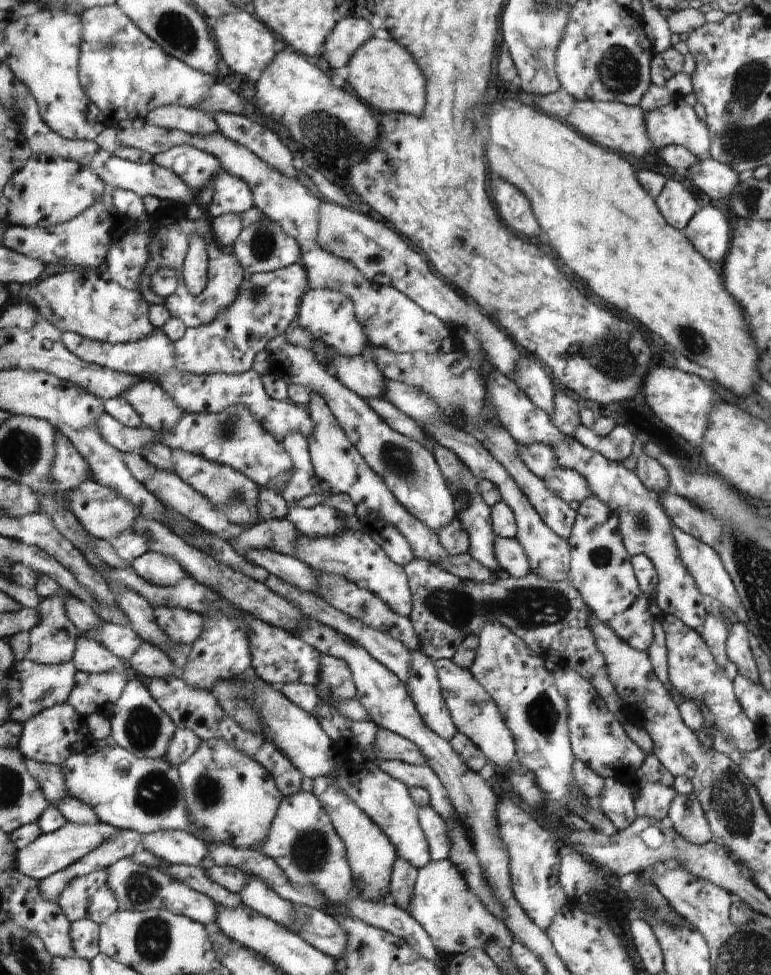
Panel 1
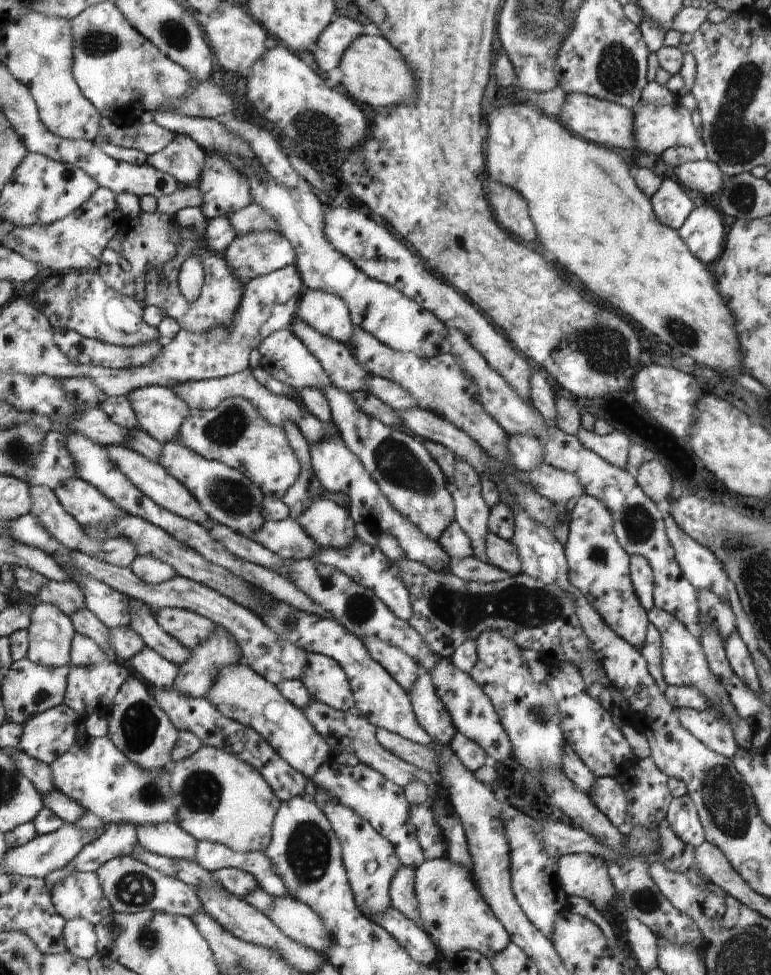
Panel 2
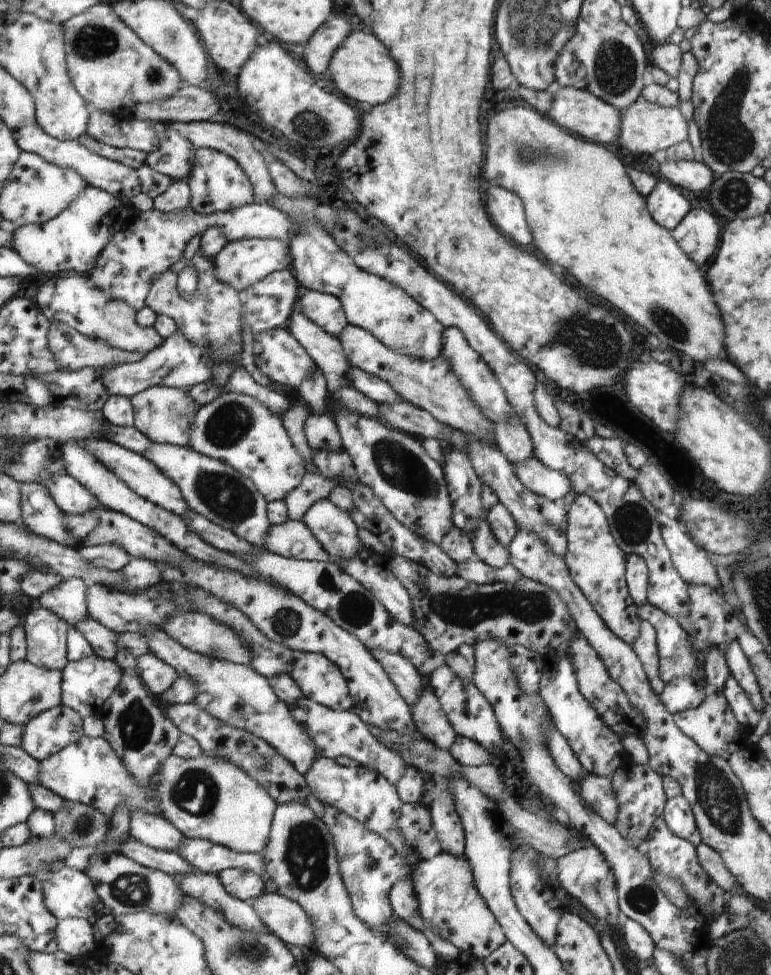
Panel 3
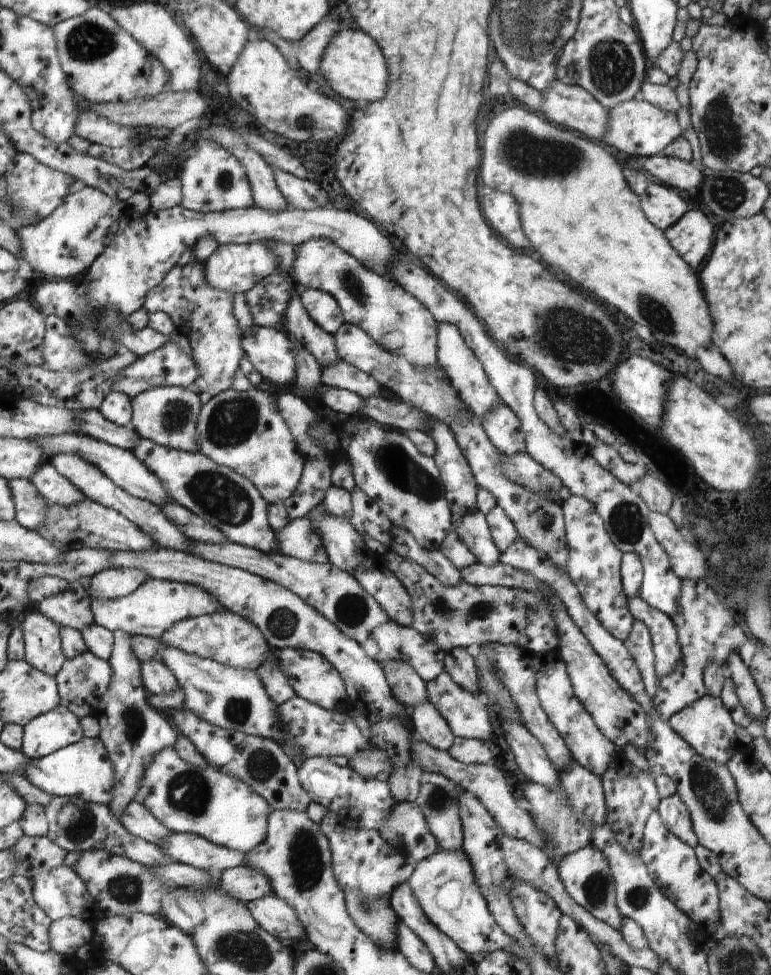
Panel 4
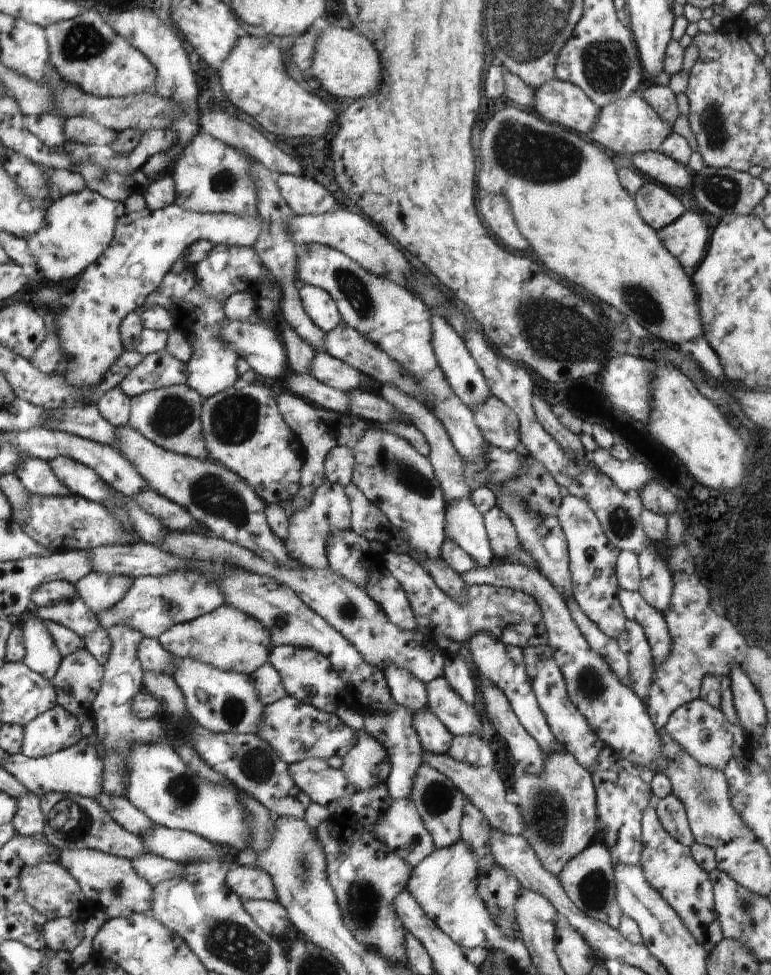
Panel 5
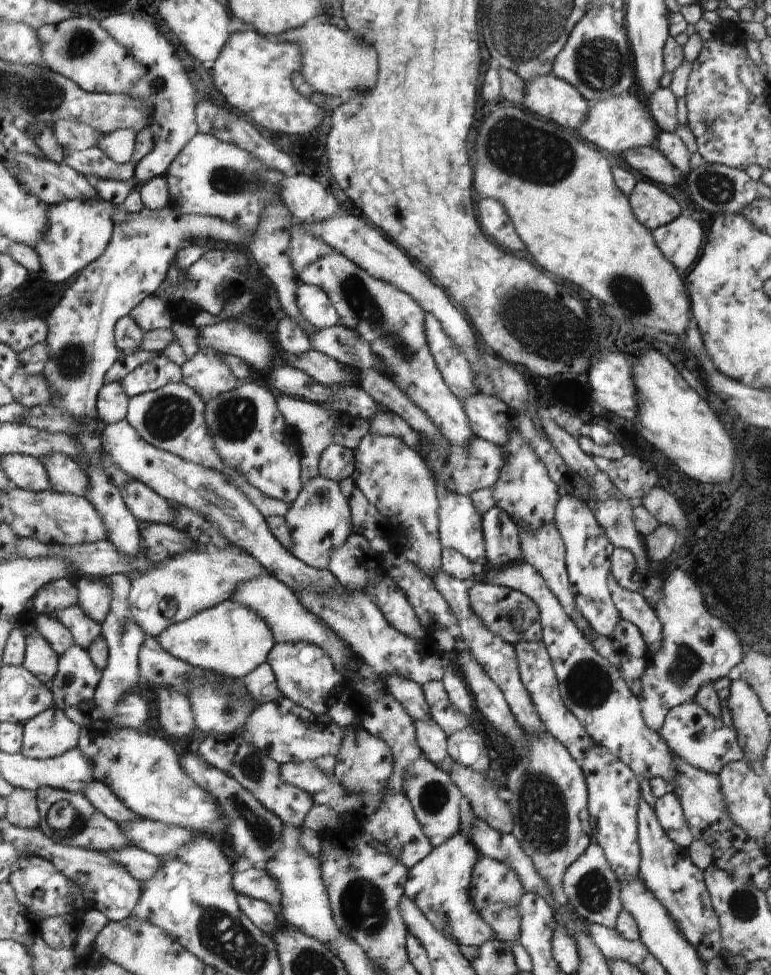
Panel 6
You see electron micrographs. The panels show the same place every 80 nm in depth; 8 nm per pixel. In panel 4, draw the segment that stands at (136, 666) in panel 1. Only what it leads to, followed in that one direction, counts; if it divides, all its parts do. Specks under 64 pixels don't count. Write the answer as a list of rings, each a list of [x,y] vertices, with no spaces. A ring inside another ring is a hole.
[[[144,660],[140,662],[140,668],[143,688],[148,695],[170,694],[172,690],[178,690],[178,680],[161,660]]]

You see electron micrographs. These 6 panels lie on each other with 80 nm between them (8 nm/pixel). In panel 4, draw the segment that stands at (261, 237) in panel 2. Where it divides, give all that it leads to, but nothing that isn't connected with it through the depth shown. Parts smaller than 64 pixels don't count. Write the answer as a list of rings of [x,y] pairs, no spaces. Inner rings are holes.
[[[268,241],[241,244],[228,243],[218,245],[214,253],[206,260],[205,274],[207,281],[216,290],[236,294],[249,291],[255,284],[258,284],[269,274],[278,271],[277,258],[271,251]]]

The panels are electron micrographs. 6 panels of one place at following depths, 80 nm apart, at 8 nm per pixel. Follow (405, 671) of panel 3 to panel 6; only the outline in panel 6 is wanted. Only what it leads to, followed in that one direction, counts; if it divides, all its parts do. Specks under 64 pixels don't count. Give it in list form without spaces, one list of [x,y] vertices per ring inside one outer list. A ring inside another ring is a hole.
[[[386,674],[384,679],[388,693],[394,696],[399,704],[402,704],[402,707],[412,716],[412,720],[431,718],[422,685],[398,674]]]

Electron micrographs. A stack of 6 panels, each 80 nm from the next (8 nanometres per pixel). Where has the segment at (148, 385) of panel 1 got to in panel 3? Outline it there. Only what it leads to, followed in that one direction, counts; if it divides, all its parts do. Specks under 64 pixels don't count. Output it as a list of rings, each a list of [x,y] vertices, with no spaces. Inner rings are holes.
[[[168,386],[152,387],[132,396],[130,400],[135,408],[134,427],[147,435],[152,443],[190,446],[191,425],[201,407],[187,395],[186,390]]]

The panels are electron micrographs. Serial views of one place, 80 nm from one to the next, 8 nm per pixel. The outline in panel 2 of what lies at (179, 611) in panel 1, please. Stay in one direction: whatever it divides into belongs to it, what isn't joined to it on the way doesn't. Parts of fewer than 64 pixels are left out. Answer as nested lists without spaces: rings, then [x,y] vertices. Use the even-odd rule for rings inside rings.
[[[164,607],[154,614],[159,626],[189,650],[202,644],[216,629],[210,619],[194,611]]]

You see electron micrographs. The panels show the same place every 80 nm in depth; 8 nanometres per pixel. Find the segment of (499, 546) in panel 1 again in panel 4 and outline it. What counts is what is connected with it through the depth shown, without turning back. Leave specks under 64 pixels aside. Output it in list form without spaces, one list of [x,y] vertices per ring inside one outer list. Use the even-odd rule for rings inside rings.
[[[477,509],[470,510],[470,512],[466,512],[466,516],[462,514],[454,522],[452,529],[462,538],[462,542],[468,546],[468,550],[474,554],[477,563],[492,567],[500,562],[502,552],[496,548],[482,512]]]

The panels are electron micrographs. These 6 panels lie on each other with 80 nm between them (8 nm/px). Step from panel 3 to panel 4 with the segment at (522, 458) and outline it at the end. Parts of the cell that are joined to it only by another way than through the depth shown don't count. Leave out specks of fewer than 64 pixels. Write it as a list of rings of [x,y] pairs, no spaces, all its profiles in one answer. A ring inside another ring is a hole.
[[[502,403],[494,406],[480,420],[482,429],[501,455],[514,456],[518,452],[527,452],[520,420],[507,405]]]

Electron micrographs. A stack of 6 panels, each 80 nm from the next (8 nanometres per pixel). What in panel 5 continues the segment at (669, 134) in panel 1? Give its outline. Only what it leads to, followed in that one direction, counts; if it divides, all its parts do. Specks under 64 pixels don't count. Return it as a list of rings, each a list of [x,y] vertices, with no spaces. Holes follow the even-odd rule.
[[[632,91],[627,97],[615,100],[603,108],[599,108],[597,119],[590,134],[585,137],[606,150],[612,150],[616,154],[633,154],[658,151],[662,141],[672,134],[672,124],[664,122],[654,109],[640,96],[640,93]]]

